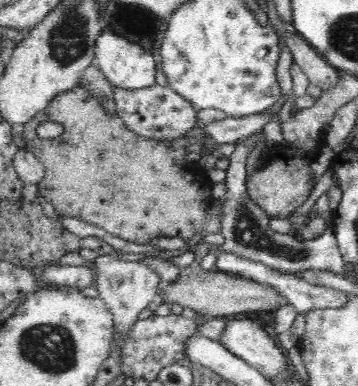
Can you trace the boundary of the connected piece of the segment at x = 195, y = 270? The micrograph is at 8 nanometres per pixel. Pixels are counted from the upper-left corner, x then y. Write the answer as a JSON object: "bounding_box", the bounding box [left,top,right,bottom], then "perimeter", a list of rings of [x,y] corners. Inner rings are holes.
{"bounding_box":[159,263,286,320],"perimeter":[[[191,263],[180,270],[180,278],[170,286],[161,288],[159,302],[168,305],[177,303],[183,308],[192,308],[200,315],[206,315],[209,320],[228,314],[244,314],[244,312],[270,312],[282,308],[286,302],[278,289],[258,281],[244,278],[234,273],[218,270],[204,270],[200,264]]]}

